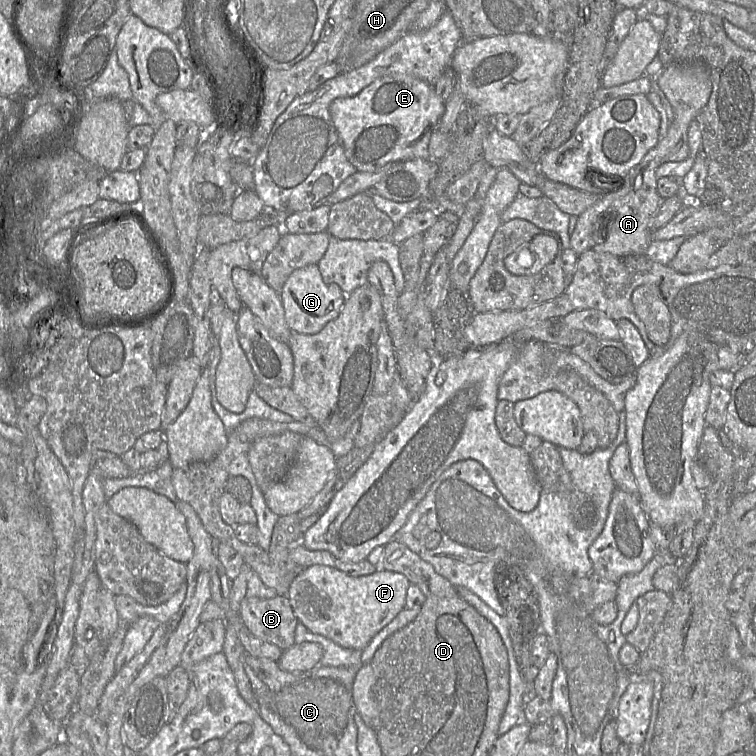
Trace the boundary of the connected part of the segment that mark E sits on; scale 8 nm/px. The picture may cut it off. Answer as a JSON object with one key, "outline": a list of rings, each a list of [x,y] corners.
{"outline":[[[401,74],[376,79],[357,95],[333,100],[329,106],[333,124],[339,134],[345,155],[359,172],[373,172],[386,164],[410,159],[430,159],[428,145],[432,131],[445,112],[445,104],[436,94],[434,85]]]}

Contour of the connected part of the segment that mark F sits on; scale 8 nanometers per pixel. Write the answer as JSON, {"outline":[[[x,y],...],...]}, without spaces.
{"outline":[[[313,565],[301,568],[290,584],[287,597],[294,615],[310,632],[327,637],[344,648],[363,650],[382,628],[405,609],[410,584],[403,574],[380,567],[370,575],[352,577],[334,566]]]}

